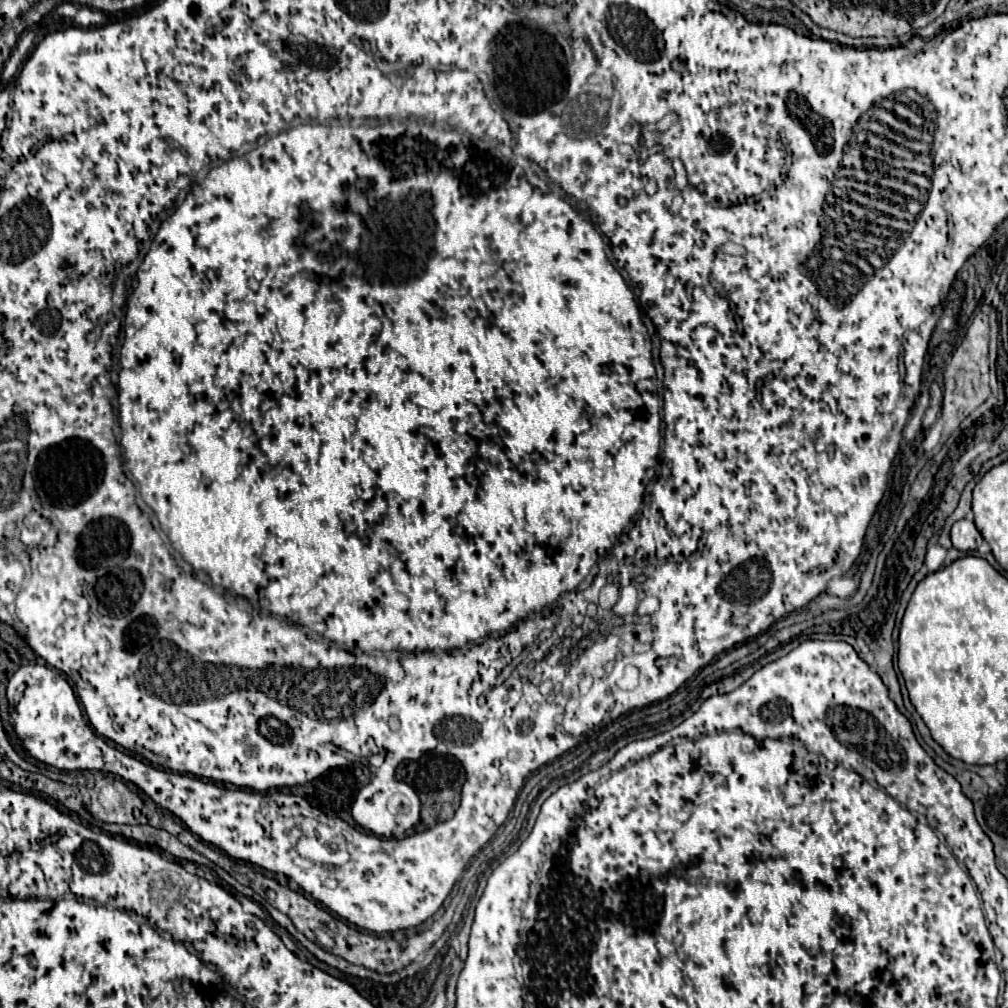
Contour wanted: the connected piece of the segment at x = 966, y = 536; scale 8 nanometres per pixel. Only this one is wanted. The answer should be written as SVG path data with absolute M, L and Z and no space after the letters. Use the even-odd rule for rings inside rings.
M960 519L952 527L952 545L960 551L974 551L982 543L982 535L976 529L974 521Z

